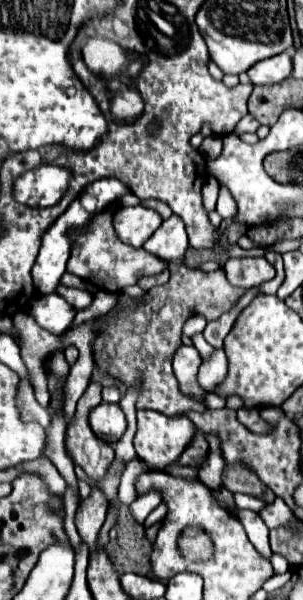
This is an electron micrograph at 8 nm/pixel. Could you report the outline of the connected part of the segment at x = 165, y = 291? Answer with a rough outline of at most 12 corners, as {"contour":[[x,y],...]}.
{"contour":[[169,264],[143,304],[111,312],[93,360],[137,408],[203,414],[171,356],[183,324],[217,320],[243,296],[221,268]]}

